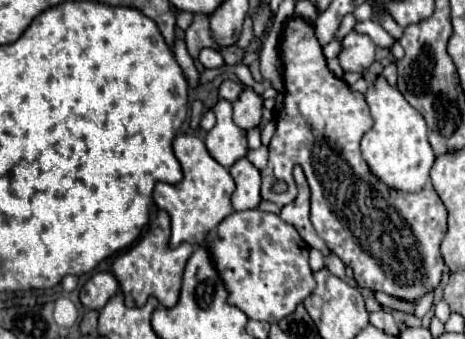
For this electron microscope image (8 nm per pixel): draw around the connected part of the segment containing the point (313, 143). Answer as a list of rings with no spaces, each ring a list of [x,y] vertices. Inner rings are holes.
[[[299,16],[287,18],[281,32],[279,54],[283,60],[285,102],[279,112],[277,130],[269,144],[269,164],[261,170],[261,198],[275,202],[279,208],[283,208],[287,202],[293,202],[297,196],[297,188],[291,170],[295,164],[299,164],[311,186],[311,222],[319,238],[325,240],[327,248],[353,270],[359,288],[367,288],[371,292],[381,290],[405,300],[419,300],[427,290],[437,288],[441,272],[445,268],[443,256],[439,252],[441,240],[447,232],[447,210],[443,200],[439,198],[431,182],[421,192],[409,194],[389,188],[369,170],[359,150],[361,136],[371,128],[369,106],[361,92],[351,90],[345,80],[337,78],[327,68],[321,44],[315,36],[315,28],[311,22]],[[275,182],[285,182],[287,190],[273,192]]]

